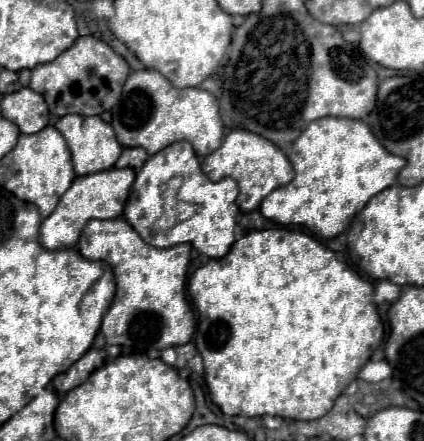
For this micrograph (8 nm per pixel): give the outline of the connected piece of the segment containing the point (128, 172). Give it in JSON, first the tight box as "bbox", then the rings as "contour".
{"bbox":[40,168,136,250],"contour":[[[110,168],[104,172],[96,172],[96,174],[88,174],[88,176],[78,176],[72,186],[66,190],[66,194],[62,194],[56,210],[42,222],[40,226],[40,244],[46,250],[62,250],[62,248],[72,248],[78,238],[82,228],[86,226],[88,220],[92,218],[118,218],[122,216],[124,204],[128,200],[130,188],[134,184],[134,176],[136,172],[132,168]]]}

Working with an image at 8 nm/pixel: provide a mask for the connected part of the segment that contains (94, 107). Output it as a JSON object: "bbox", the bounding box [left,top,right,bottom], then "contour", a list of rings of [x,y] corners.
{"bbox":[30,36,130,116],"contour":[[[80,36],[56,60],[40,64],[32,70],[30,88],[44,96],[54,116],[66,116],[66,114],[98,116],[110,110],[120,100],[122,84],[126,82],[128,72],[130,68],[126,60],[118,56],[108,44],[96,40],[94,36]]]}

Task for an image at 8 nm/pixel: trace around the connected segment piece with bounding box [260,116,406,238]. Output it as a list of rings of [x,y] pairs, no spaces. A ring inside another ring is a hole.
[[[320,118],[306,126],[302,136],[292,144],[290,162],[296,178],[270,192],[260,204],[264,218],[282,226],[302,226],[318,238],[336,238],[366,202],[396,184],[398,172],[406,160],[390,154],[372,134],[366,122],[350,118]]]

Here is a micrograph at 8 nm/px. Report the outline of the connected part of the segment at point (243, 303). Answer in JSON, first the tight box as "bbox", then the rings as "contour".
{"bbox":[188,228,384,420],"contour":[[[274,228],[274,230],[256,230],[248,236],[236,240],[230,248],[230,252],[224,258],[210,260],[208,264],[200,266],[190,282],[188,282],[188,294],[198,310],[198,330],[194,336],[196,348],[204,360],[206,370],[206,384],[210,390],[212,402],[228,416],[280,416],[290,420],[316,420],[322,418],[334,404],[334,400],[342,394],[342,390],[358,378],[358,372],[362,366],[370,360],[374,350],[382,344],[384,338],[384,326],[380,322],[376,304],[374,304],[374,284],[366,280],[362,274],[352,270],[348,264],[336,260],[334,252],[328,250],[322,242],[318,242],[314,236],[308,236],[298,230],[290,228]]]}

